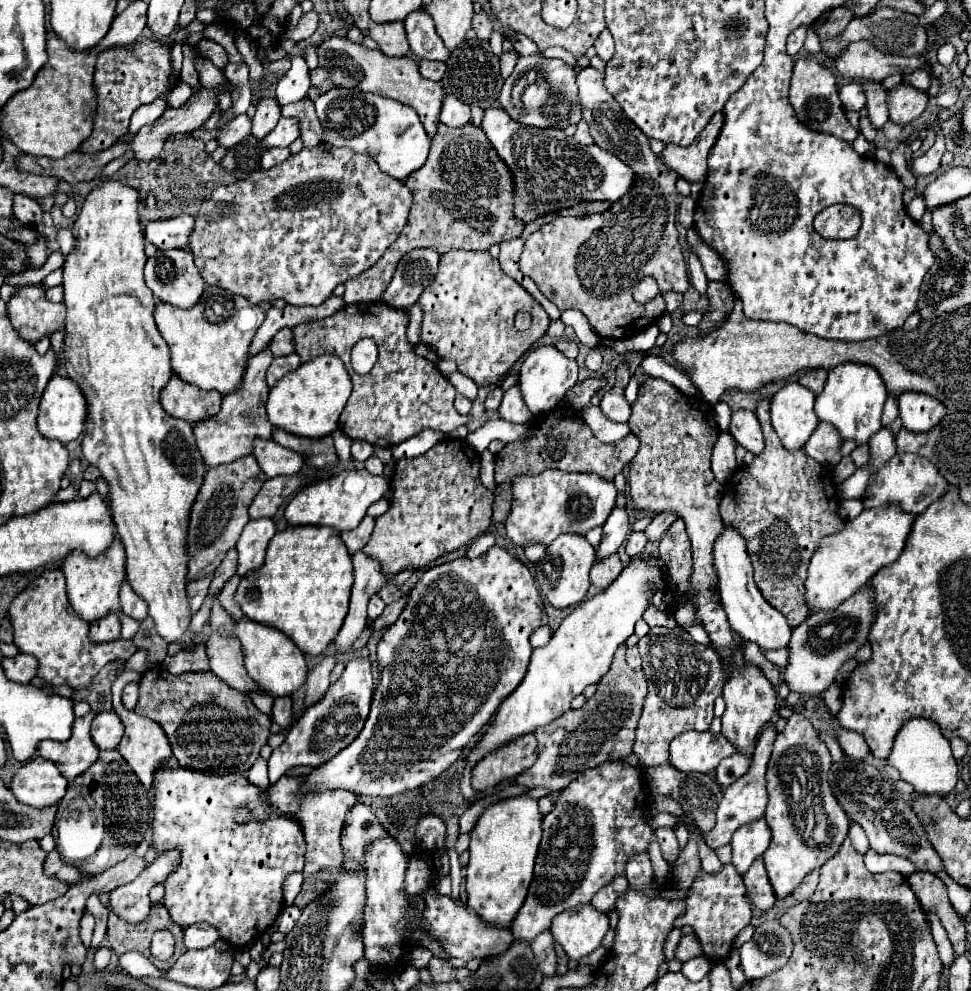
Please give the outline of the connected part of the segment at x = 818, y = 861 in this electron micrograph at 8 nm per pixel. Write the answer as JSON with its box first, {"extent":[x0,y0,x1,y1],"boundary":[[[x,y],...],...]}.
{"extent":[763,712,851,898],"boundary":[[[795,712],[775,740],[765,776],[769,792],[765,820],[773,840],[763,854],[763,860],[777,898],[789,896],[805,874],[819,868],[837,852],[847,836],[851,822],[831,792],[827,782],[829,768],[831,756],[827,744],[819,738],[817,728],[803,714]]]}

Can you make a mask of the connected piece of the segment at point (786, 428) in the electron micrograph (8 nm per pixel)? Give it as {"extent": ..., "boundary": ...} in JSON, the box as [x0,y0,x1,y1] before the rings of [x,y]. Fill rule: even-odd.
{"extent":[771,382,817,450],"boundary":[[[799,382],[785,384],[771,398],[771,424],[787,450],[801,448],[817,428],[813,402],[815,394]]]}

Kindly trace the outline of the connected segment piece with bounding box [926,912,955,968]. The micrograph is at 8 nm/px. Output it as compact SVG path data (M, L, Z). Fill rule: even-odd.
M928 912L926 913L926 918L929 922L931 932L936 943L940 958L944 966L950 968L954 961L955 953L950 941L948 940L946 931L943 928L937 915Z

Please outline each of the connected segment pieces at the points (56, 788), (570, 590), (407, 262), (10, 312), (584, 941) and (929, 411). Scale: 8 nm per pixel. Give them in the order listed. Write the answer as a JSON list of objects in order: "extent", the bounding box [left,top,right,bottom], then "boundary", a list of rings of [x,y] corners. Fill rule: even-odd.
[{"extent":[9,756,69,808],"boundary":[[[35,756],[33,760],[25,762],[11,778],[9,788],[13,790],[13,796],[29,806],[43,808],[57,804],[69,782],[61,776],[57,766],[41,756]]]},{"extent":[537,534,595,608],"boundary":[[[561,534],[547,548],[545,556],[537,562],[537,582],[541,594],[553,608],[569,608],[583,602],[589,588],[589,570],[595,562],[595,548],[581,534]]]},{"extent":[383,248,439,308],"boundary":[[[415,248],[397,264],[389,286],[383,292],[383,302],[393,308],[407,308],[417,302],[421,292],[437,274],[439,254],[427,248]]]},{"extent":[7,284,65,344],"boundary":[[[43,284],[19,286],[7,302],[7,316],[29,344],[65,328],[65,306],[47,300]]]},{"extent":[551,904,607,960],"boundary":[[[591,904],[561,912],[551,924],[551,934],[555,942],[561,944],[571,960],[581,960],[597,950],[607,930],[607,914],[597,912]]]},{"extent":[897,392,947,434],"boundary":[[[903,392],[897,402],[903,428],[915,434],[925,434],[933,430],[933,426],[937,426],[947,414],[947,408],[941,402],[917,392]]]}]

